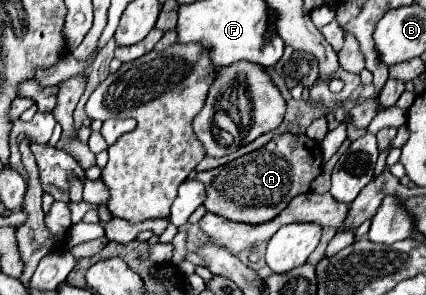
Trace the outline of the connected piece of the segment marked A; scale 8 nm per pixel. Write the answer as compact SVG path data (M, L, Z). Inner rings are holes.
M279 134L251 156L241 156L223 168L197 172L197 180L205 184L207 198L203 206L227 220L243 224L263 224L273 220L295 196L309 192L309 184L315 178L313 154L307 146L305 134ZM223 178L227 178L223 182Z

